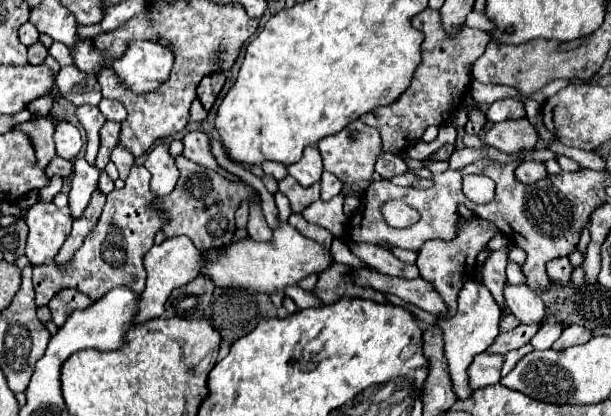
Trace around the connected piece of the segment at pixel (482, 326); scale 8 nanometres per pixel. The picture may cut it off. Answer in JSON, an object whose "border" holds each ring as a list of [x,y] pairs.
{"border":[[[467,281],[467,285],[463,287],[463,293],[459,293],[459,309],[455,313],[455,317],[447,317],[447,319],[435,319],[435,315],[429,315],[422,309],[413,305],[408,305],[399,297],[392,294],[385,294],[386,299],[394,305],[405,307],[408,311],[413,311],[427,327],[439,327],[445,335],[445,357],[447,357],[447,365],[449,365],[449,377],[451,377],[451,385],[455,391],[457,399],[467,399],[473,391],[467,383],[467,369],[471,365],[471,361],[475,359],[475,355],[487,351],[487,347],[491,345],[491,341],[495,341],[495,337],[499,335],[499,319],[501,319],[501,311],[493,299],[493,295],[489,293],[489,289],[477,281]]]}

